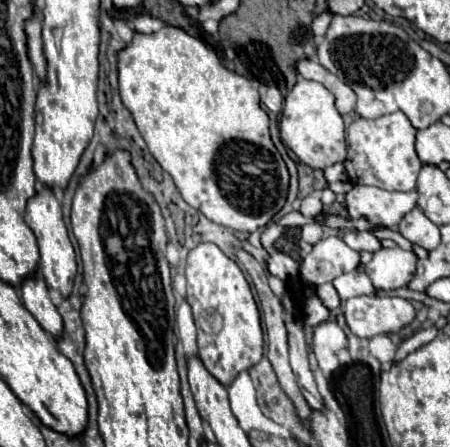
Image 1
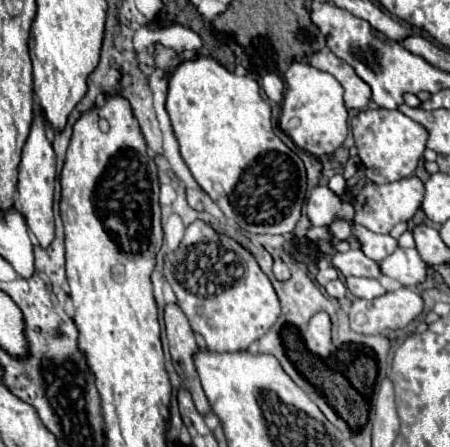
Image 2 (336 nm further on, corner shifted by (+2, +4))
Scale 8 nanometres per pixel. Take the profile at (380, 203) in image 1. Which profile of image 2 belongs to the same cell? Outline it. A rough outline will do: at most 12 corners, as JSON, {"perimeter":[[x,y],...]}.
{"perimeter":[[412,175],[360,189],[354,223],[374,233],[414,217],[424,183]]}

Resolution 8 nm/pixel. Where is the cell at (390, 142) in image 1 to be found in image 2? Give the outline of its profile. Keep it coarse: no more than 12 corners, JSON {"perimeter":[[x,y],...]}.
{"perimeter":[[366,109],[352,133],[366,177],[410,177],[428,131],[398,109]]}

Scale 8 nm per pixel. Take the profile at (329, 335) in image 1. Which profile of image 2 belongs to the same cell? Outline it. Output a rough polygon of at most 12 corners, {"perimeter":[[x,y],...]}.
{"perimeter":[[314,313],[304,333],[320,357],[330,355],[330,317]]}

